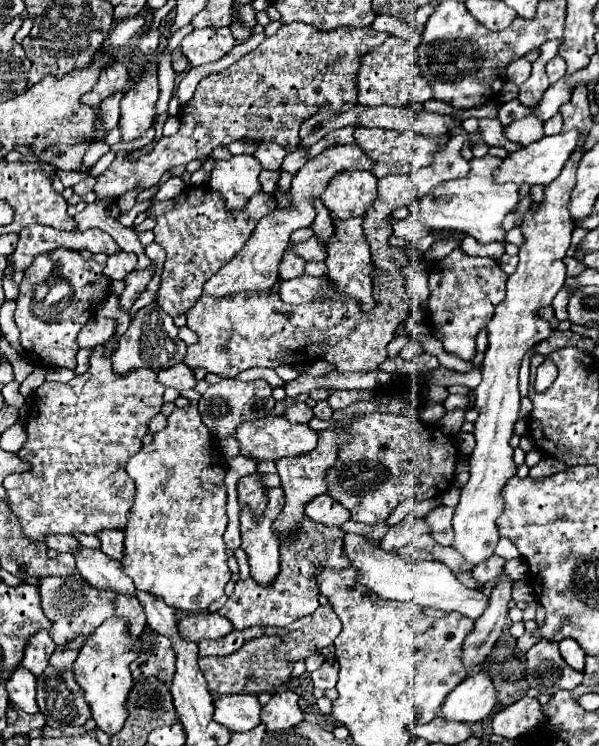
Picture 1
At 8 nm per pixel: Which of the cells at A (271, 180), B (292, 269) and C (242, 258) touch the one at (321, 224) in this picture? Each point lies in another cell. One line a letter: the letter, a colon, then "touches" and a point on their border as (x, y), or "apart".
A: apart
B: apart
C: touches (315, 209)

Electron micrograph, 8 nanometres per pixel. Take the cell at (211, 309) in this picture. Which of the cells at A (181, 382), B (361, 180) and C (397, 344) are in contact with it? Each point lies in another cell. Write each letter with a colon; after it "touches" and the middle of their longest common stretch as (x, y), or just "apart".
A: touches (188, 366)
B: touches (374, 199)
C: touches (387, 347)

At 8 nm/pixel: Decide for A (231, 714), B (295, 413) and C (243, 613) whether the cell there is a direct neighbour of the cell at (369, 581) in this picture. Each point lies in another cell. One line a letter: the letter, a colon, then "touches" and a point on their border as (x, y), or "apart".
A: apart
B: apart
C: touches (343, 544)

